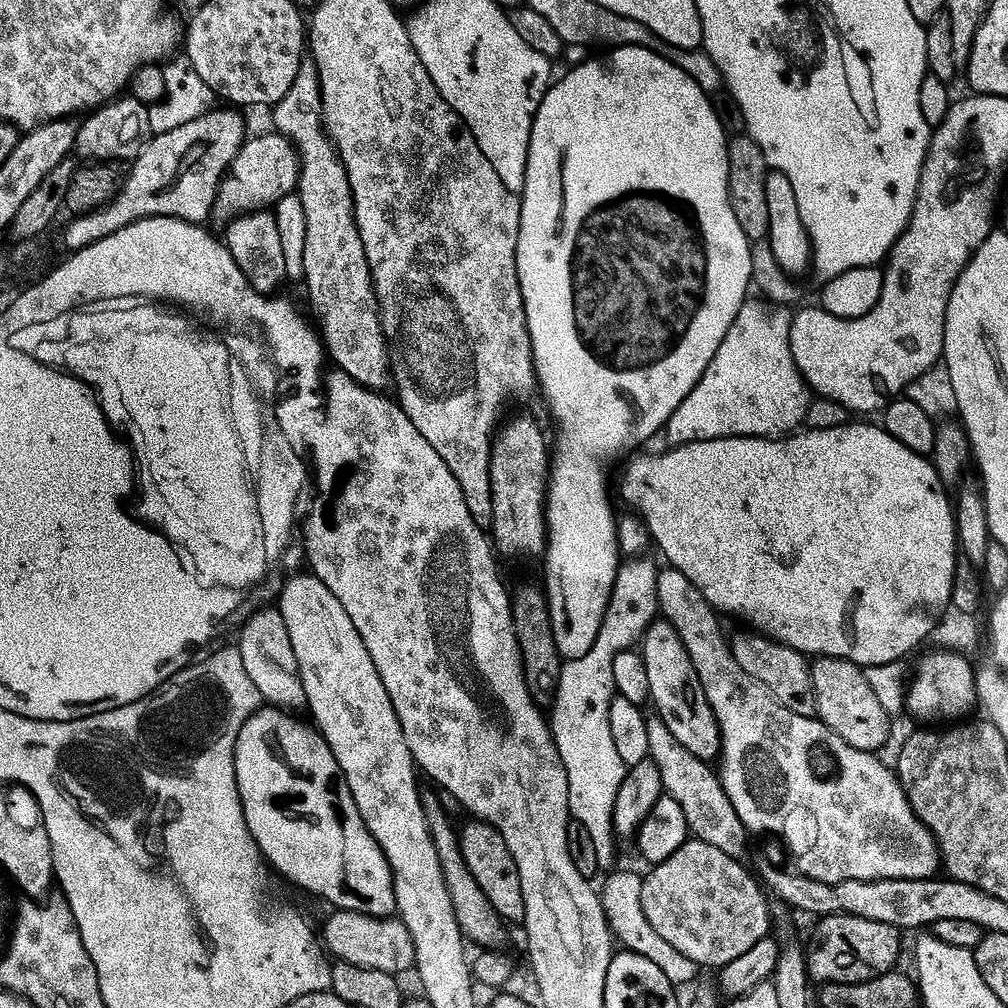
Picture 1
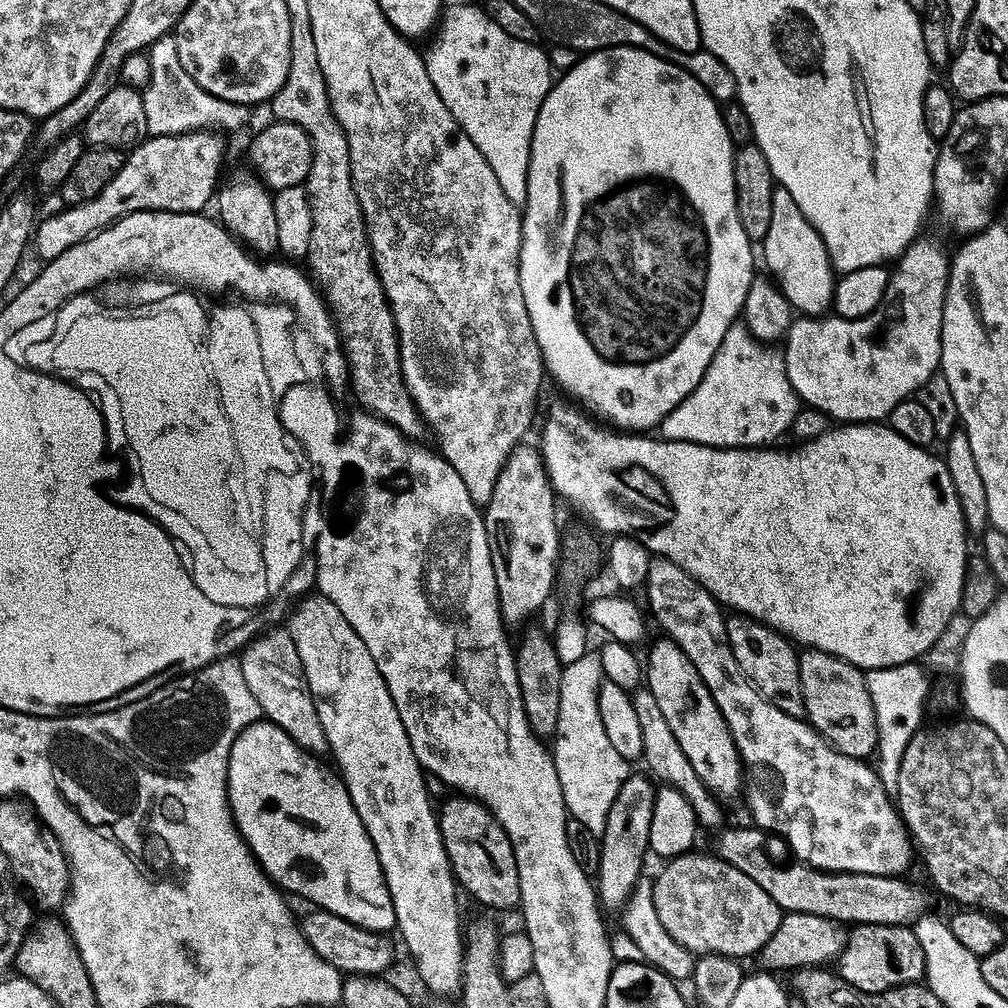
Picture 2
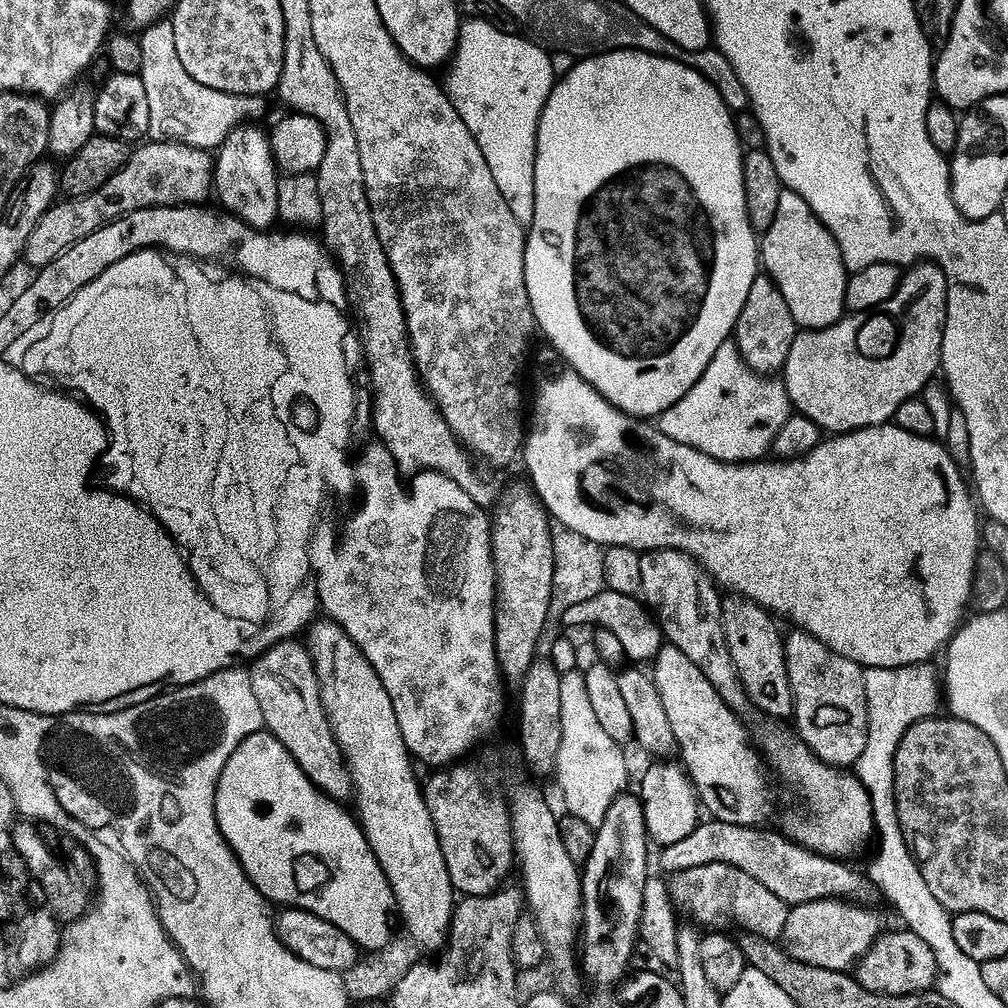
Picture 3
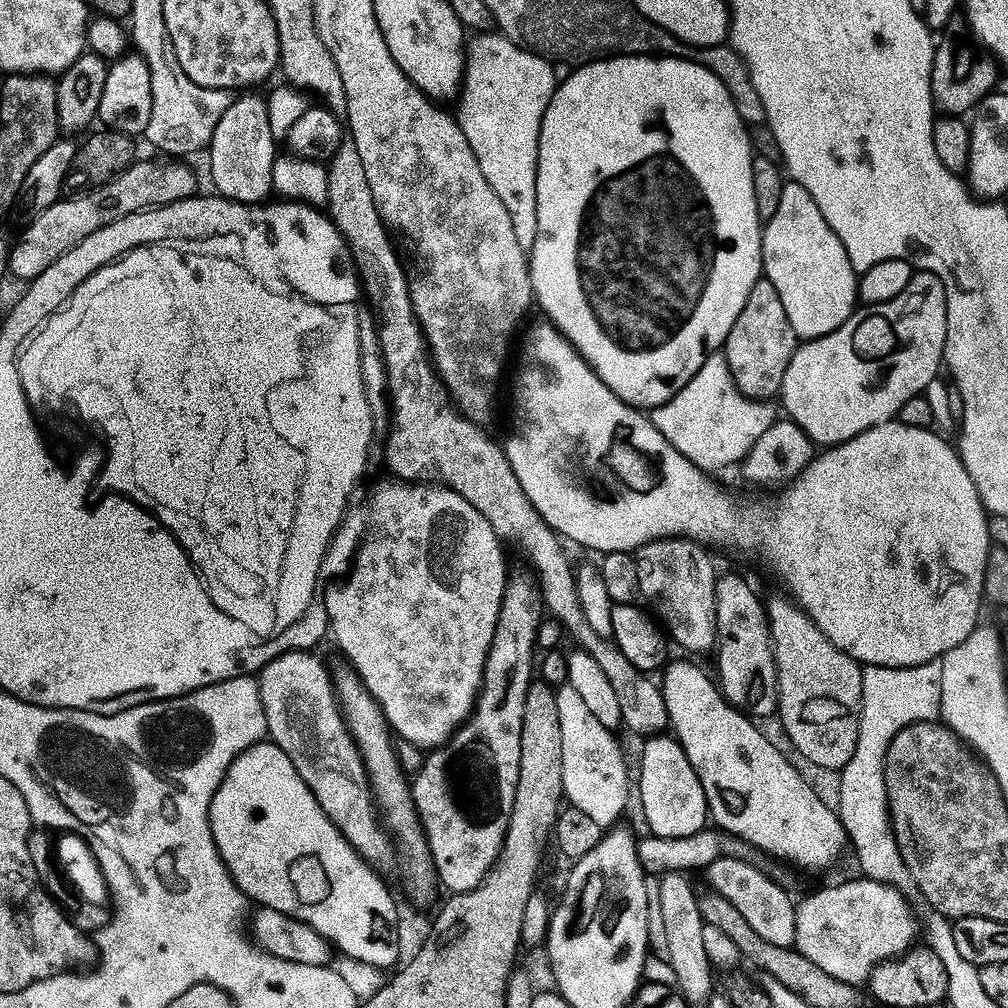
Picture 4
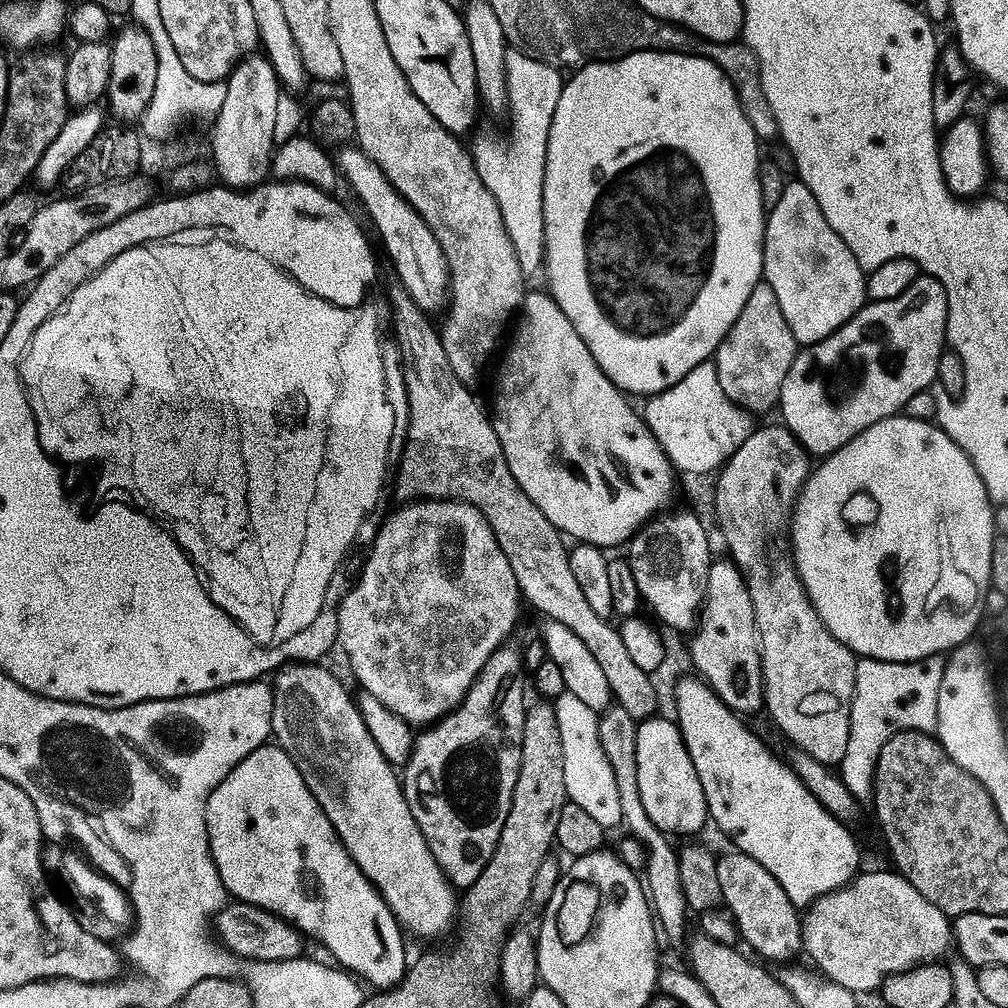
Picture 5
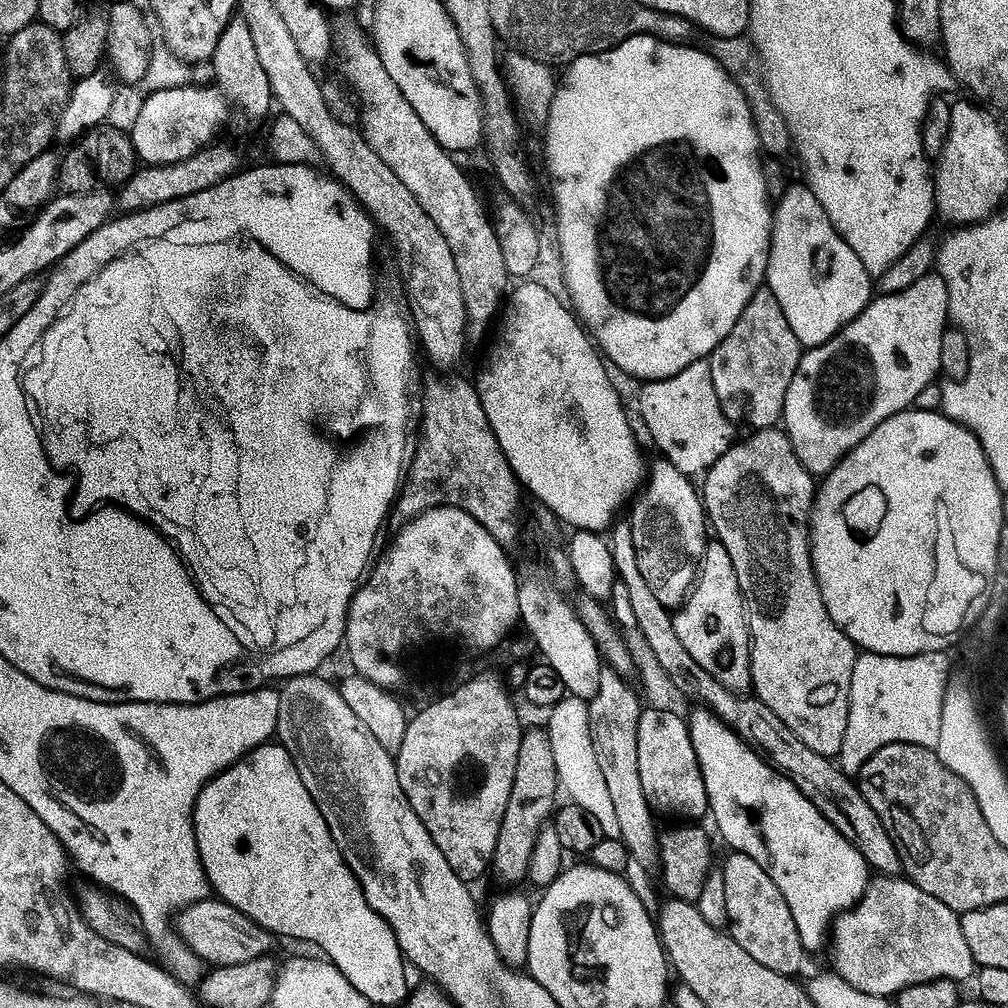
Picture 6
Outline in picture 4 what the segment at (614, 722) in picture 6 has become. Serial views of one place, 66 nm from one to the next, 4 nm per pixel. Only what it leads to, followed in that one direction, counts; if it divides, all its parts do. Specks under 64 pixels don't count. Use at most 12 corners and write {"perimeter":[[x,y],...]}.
{"perimeter":[[687,875],[659,877],[667,961],[685,1000],[713,995],[705,923]]}

